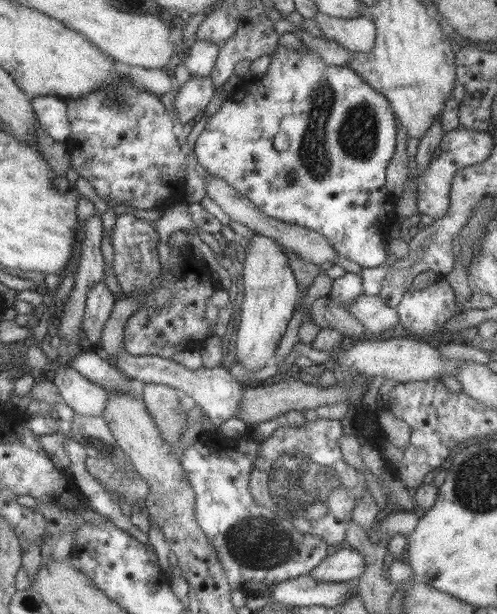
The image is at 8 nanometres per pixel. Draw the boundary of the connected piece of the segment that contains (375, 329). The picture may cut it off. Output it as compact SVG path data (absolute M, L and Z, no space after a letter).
M361 295L346 307L371 334L378 335L379 332L385 332L399 323L395 309L387 307L377 296Z

